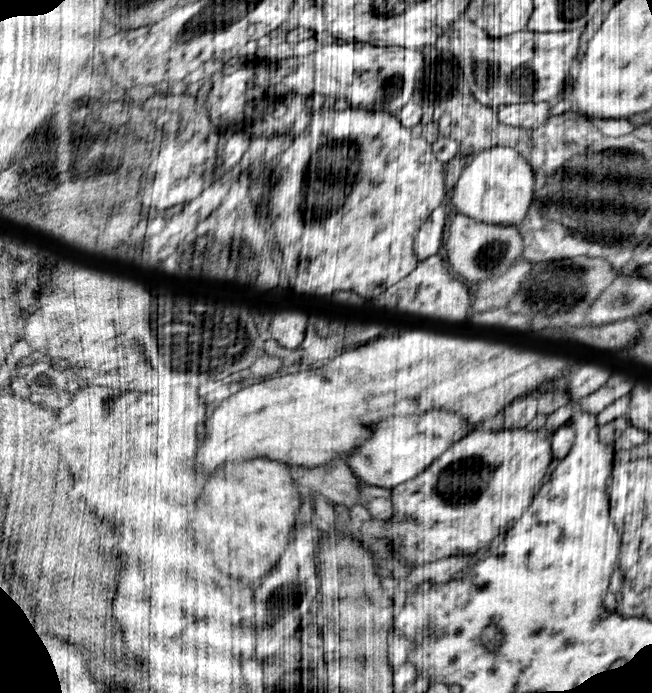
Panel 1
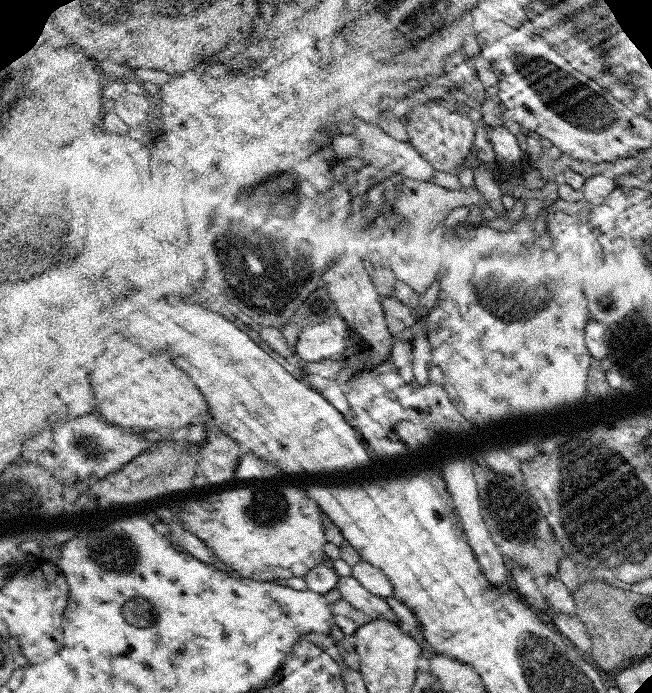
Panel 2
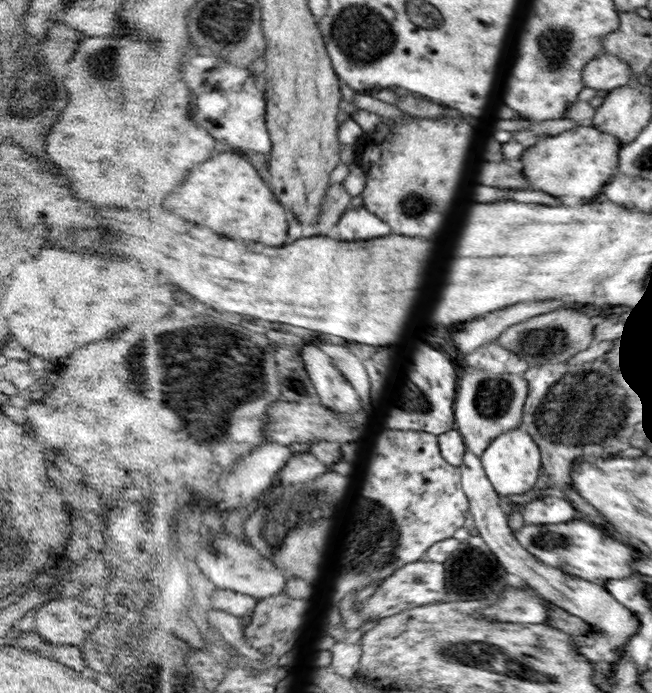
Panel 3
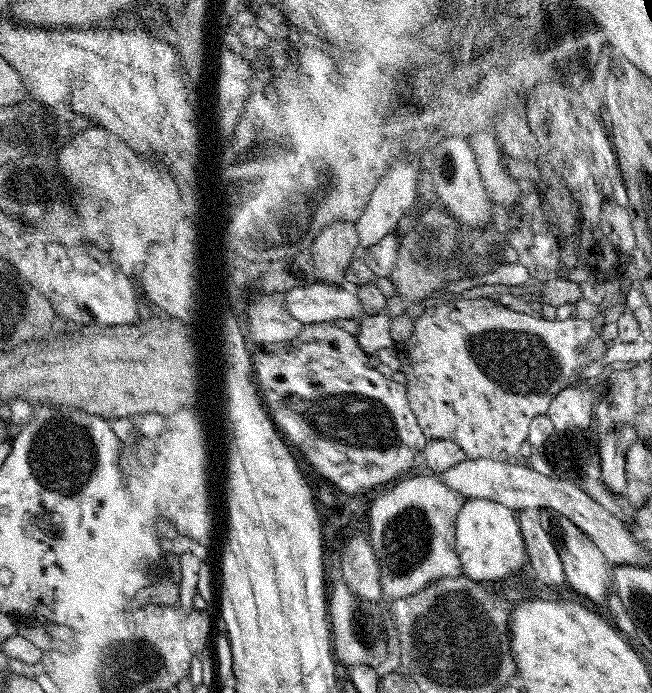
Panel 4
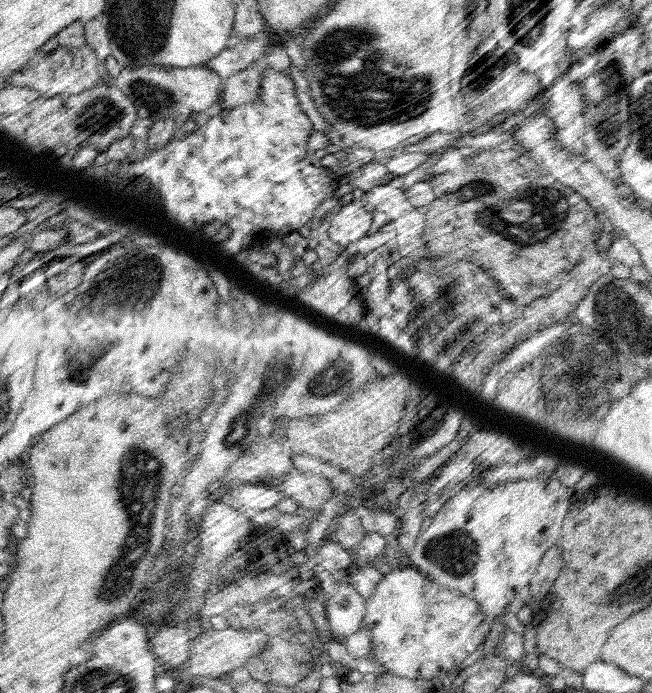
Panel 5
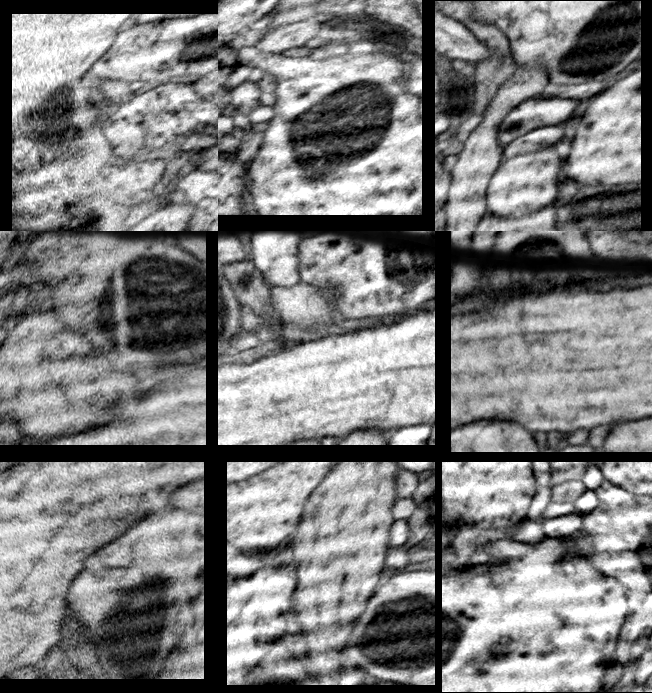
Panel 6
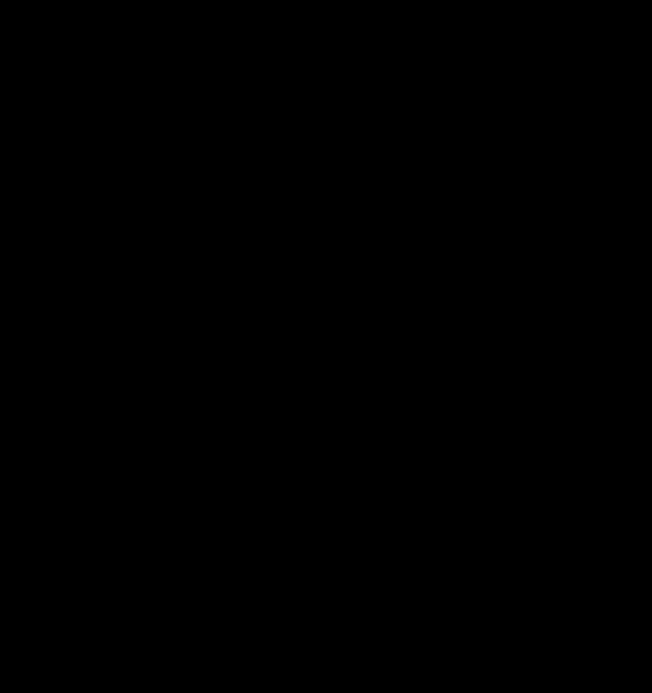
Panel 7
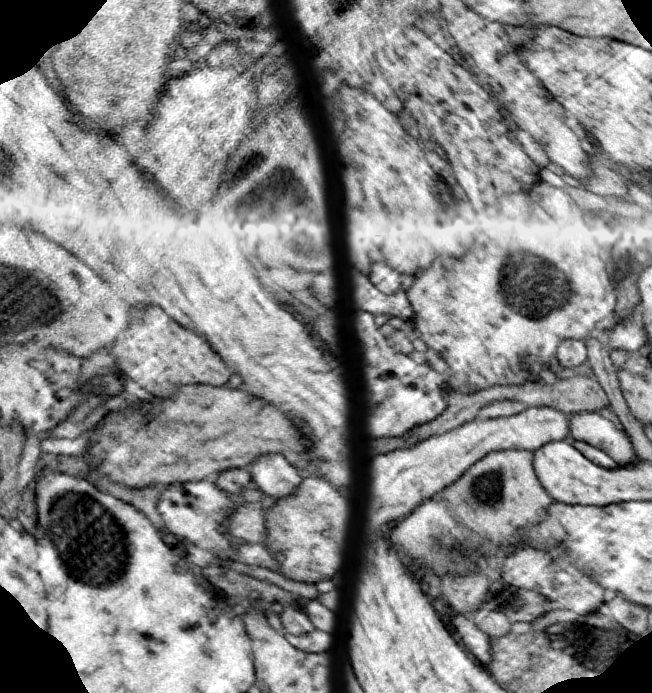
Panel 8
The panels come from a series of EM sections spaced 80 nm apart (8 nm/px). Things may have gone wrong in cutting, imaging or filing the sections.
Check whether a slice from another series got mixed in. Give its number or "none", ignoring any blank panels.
5

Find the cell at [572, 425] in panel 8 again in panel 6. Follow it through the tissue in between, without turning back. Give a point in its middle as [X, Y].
[540, 111]

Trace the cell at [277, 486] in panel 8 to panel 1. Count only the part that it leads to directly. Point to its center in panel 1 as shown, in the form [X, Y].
[399, 448]

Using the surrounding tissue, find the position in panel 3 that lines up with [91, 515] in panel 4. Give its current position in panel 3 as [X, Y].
[424, 53]

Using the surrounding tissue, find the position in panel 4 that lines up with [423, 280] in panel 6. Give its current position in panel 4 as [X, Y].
[314, 430]

